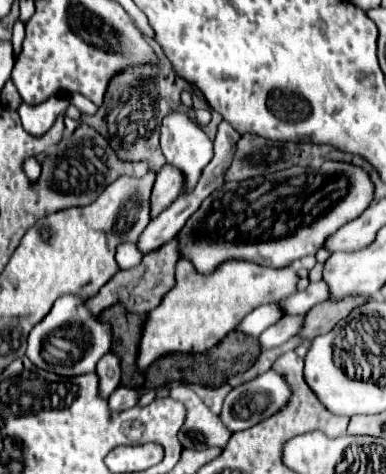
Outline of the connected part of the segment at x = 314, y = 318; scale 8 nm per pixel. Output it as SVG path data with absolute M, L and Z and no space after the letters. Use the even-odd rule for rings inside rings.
M355 297L349 301L325 301L321 305L315 305L303 319L303 327L297 333L297 337L301 337L303 341L313 341L315 337L327 333L329 329L333 329L333 325L337 321L341 321L343 317L347 317L351 313L351 309L355 309L357 305L365 303L365 297Z

